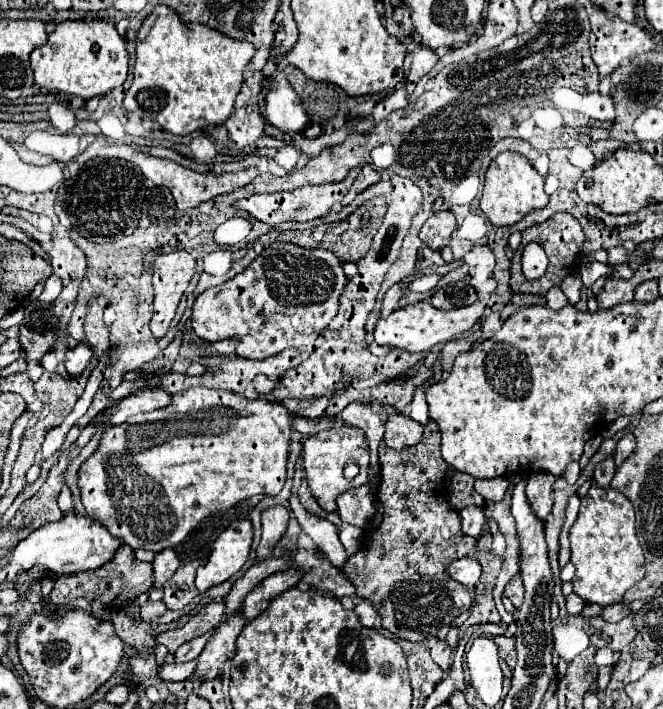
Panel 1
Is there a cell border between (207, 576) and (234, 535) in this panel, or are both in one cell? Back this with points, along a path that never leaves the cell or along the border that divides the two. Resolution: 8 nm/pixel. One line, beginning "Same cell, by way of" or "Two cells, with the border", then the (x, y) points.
Same cell, by way of (216, 570), (227, 541)

